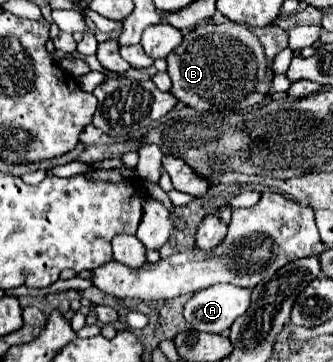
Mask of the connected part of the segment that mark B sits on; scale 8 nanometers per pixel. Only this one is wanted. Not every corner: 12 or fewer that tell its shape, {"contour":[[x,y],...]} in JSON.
{"contour":[[194,28],[166,58],[194,110],[242,110],[270,92],[286,32]]}

